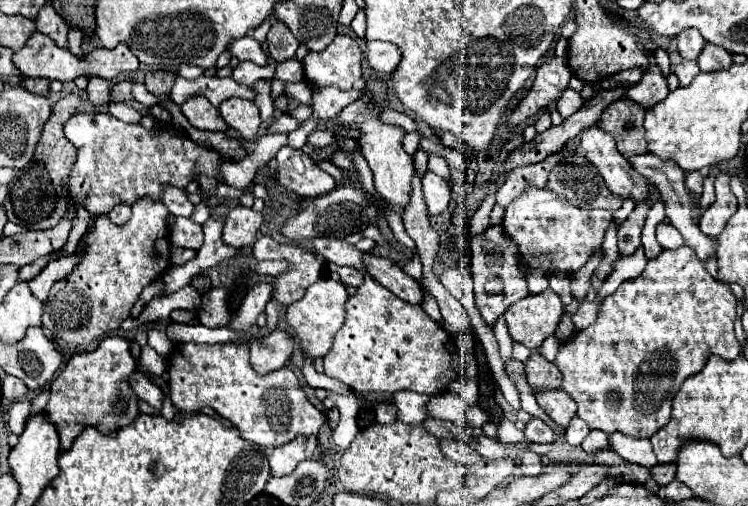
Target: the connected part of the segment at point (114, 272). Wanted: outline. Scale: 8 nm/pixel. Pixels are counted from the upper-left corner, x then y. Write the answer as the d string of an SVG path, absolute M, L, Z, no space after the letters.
M142 196L134 202L132 218L124 226L116 226L108 218L92 220L80 240L86 246L86 256L74 272L52 286L44 304L42 326L50 328L56 338L78 346L110 334L122 320L130 318L138 294L170 266L166 216L168 210L162 202Z

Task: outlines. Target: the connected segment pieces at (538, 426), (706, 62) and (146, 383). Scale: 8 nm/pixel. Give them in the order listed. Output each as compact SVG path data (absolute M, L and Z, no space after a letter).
M532 418L526 428L524 428L524 436L528 436L528 440L532 442L554 442L554 432L550 430L550 426L546 422L542 422L540 418Z
M710 42L702 48L702 52L698 56L698 66L700 66L702 72L720 70L720 68L730 66L730 64L732 64L732 56L724 48L720 48L716 44L710 44Z
M134 374L132 380L130 380L130 386L132 386L132 390L136 392L136 396L138 396L140 400L148 402L150 406L154 406L154 408L158 408L158 410L162 408L162 390L160 390L154 382L142 378L140 374Z

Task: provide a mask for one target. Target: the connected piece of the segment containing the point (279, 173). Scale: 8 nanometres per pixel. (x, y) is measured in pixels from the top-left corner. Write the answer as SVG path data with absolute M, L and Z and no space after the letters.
M282 146L276 154L276 162L276 182L288 192L304 198L314 198L336 188L336 180L318 168L318 164L314 164L312 158L306 156L301 149Z

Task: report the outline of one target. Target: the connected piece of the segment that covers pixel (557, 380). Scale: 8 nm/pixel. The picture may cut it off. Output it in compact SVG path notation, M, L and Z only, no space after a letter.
M532 352L532 356L528 358L526 376L528 376L528 384L532 386L534 392L562 386L562 374L560 374L558 366L554 362L548 362L538 352Z

